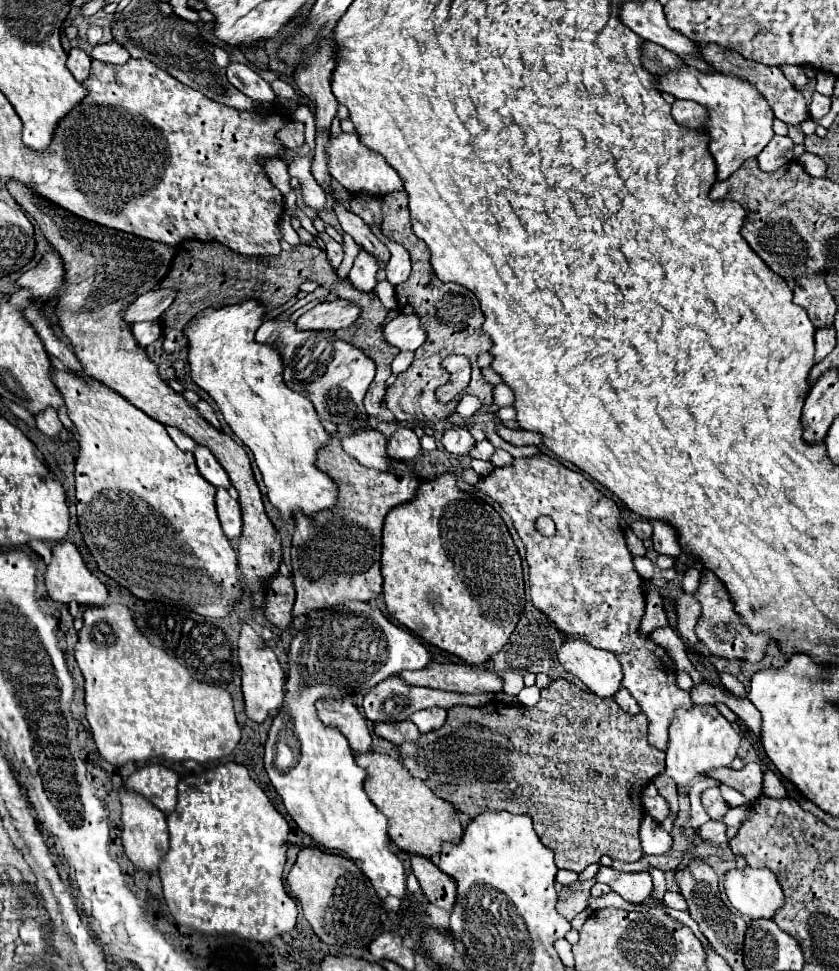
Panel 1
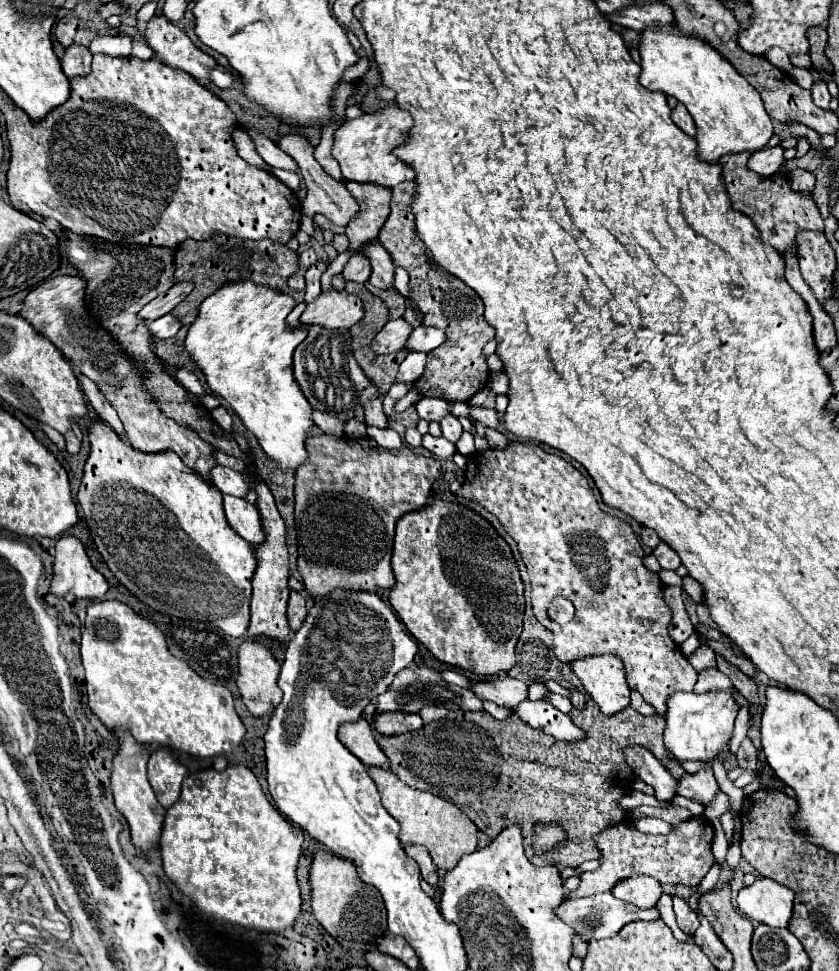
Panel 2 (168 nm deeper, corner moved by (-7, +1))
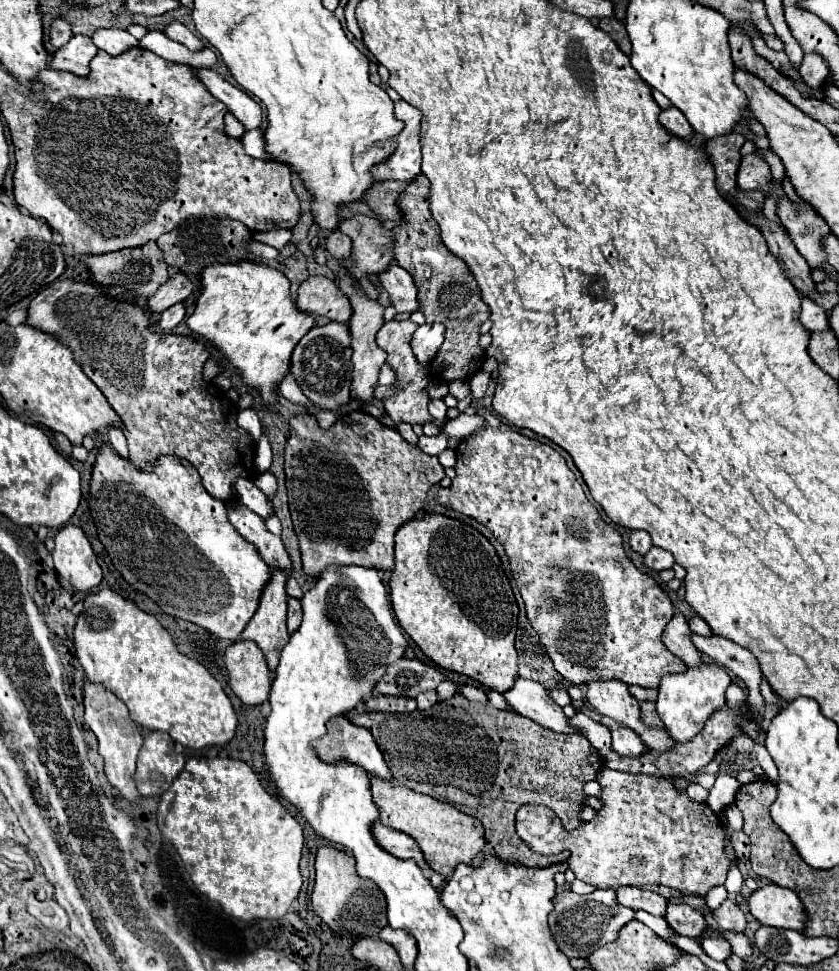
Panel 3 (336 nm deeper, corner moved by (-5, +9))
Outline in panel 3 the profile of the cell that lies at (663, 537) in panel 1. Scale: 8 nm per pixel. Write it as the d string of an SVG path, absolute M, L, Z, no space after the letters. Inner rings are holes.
M651 547L649 553L645 555L645 565L653 571L663 571L663 569L671 569L675 565L675 559L671 557L669 551L661 547Z

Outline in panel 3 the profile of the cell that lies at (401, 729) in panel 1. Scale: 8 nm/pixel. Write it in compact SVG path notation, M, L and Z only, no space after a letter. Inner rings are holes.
M369 697L365 701L367 711L381 711L381 713L413 713L417 709L415 699L405 699L405 697Z

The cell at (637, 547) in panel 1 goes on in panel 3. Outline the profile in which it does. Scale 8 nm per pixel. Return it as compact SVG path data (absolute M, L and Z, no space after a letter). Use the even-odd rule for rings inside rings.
M675 607L675 615L673 615L673 619L669 621L669 625L665 627L665 633L663 633L665 647L673 655L677 655L687 667L701 667L701 665L705 665L703 653L699 649L695 649L695 645L691 643L689 637L691 637L691 631L689 631L687 619Z

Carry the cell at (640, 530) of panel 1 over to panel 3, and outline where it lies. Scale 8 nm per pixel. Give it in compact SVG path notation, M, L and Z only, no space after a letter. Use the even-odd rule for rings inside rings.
M631 531L631 535L629 535L629 545L631 545L631 549L635 549L637 553L643 553L643 555L645 555L645 553L651 549L653 541L651 541L651 535L645 533L645 531Z

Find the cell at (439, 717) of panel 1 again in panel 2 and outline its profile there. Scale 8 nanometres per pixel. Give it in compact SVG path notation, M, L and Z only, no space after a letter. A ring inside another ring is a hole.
M423 707L423 709L419 711L419 715L421 715L423 723L437 721L437 719L441 719L445 713L447 713L447 709L443 709L443 707Z

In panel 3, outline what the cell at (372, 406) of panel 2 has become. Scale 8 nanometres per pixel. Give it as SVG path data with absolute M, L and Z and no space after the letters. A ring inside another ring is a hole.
M343 275L341 281L337 281L337 285L345 291L345 295L349 295L351 307L353 307L353 317L349 319L349 331L351 331L351 349L353 349L353 357L351 363L355 367L353 371L353 385L351 385L351 399L361 403L361 405L369 405L373 403L373 393L375 393L375 385L379 379L379 369L385 363L385 351L377 347L375 343L375 335L383 325L383 307L377 301L371 301L363 289L355 289L353 287L355 277L351 275Z

